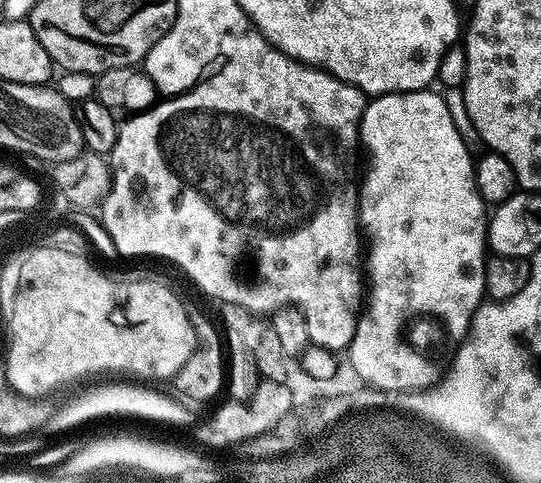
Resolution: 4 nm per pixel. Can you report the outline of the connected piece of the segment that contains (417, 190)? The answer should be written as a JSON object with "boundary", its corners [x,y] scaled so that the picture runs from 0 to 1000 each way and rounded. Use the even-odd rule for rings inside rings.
{"boundary":[[[804,184],[786,188],[736,188],[725,197],[697,197],[680,211],[664,253],[664,292],[669,311],[678,311],[678,364],[667,371],[664,400],[664,468],[675,503],[686,513],[675,520],[675,569],[682,580],[682,609],[664,654],[664,671],[645,720],[645,749],[671,783],[680,803],[699,812],[787,810],[810,795],[823,774],[830,745],[863,700],[863,685],[878,654],[878,642],[896,619],[896,557],[904,534],[900,464],[904,437],[878,381],[880,331],[871,329],[865,290],[852,284],[837,242],[830,242],[824,203]]]}

